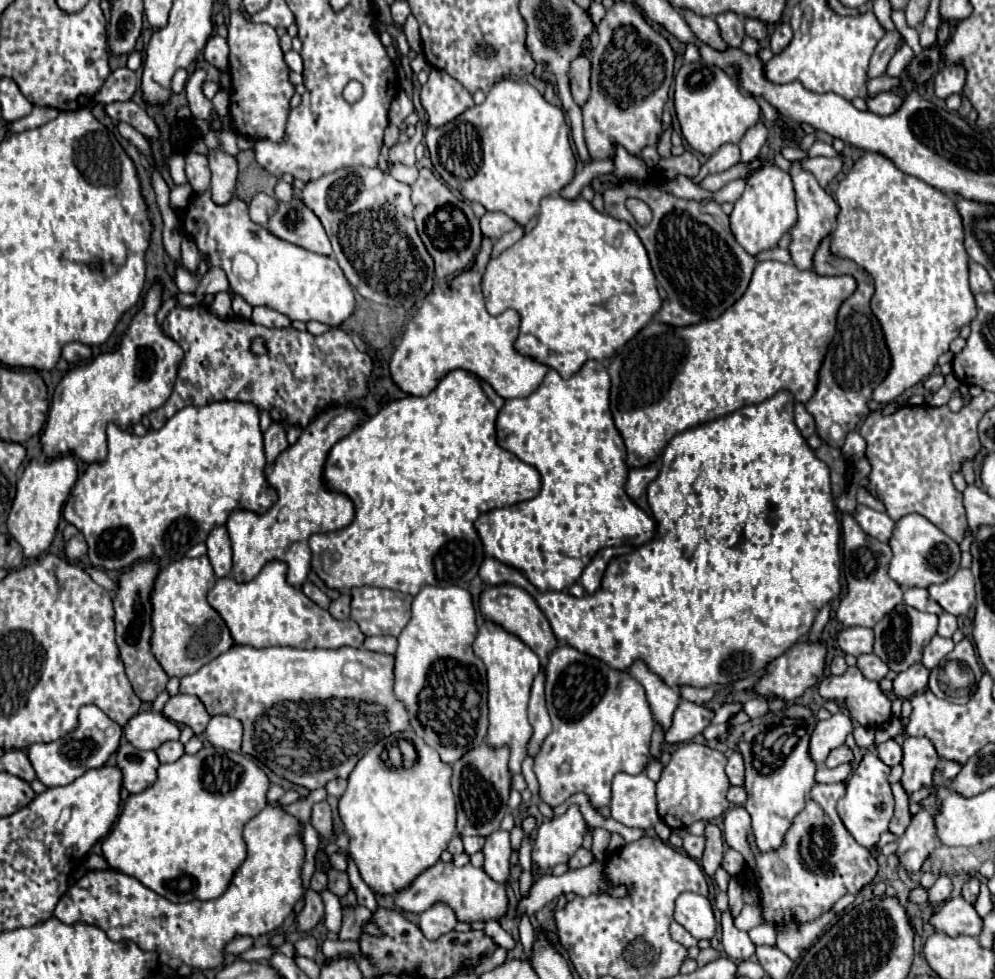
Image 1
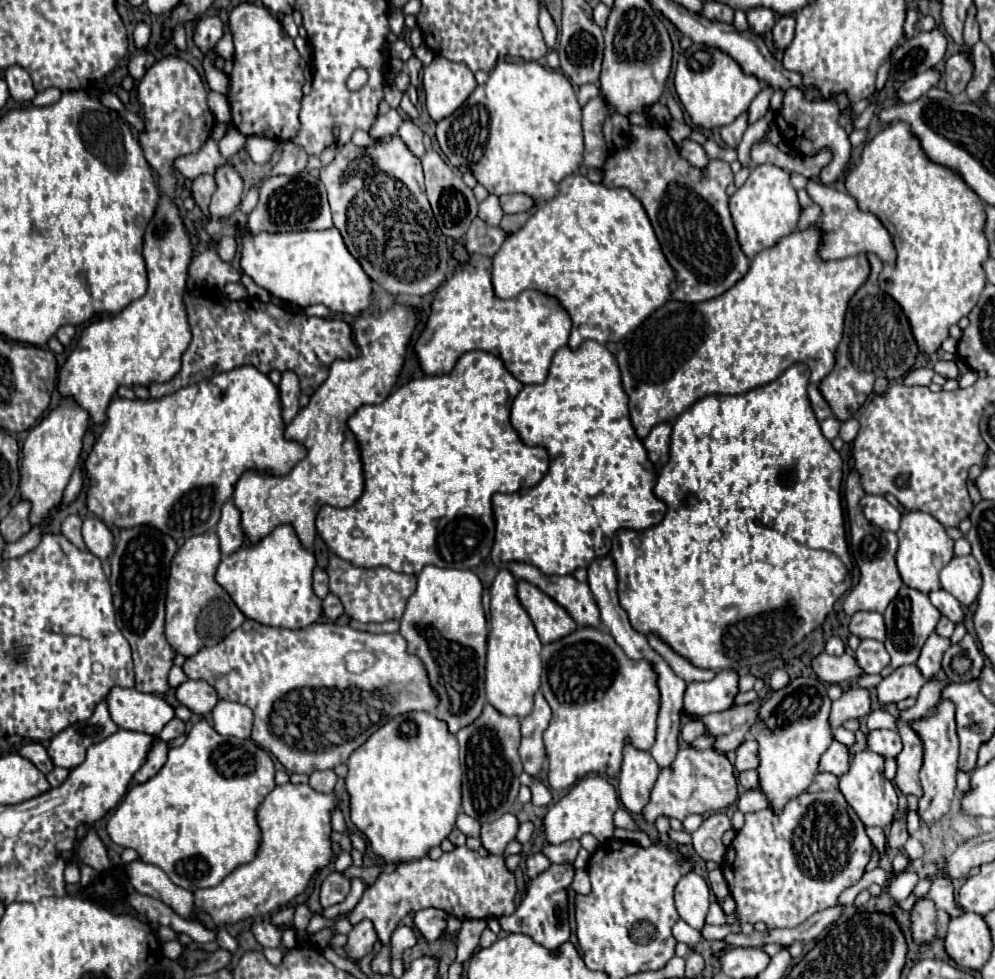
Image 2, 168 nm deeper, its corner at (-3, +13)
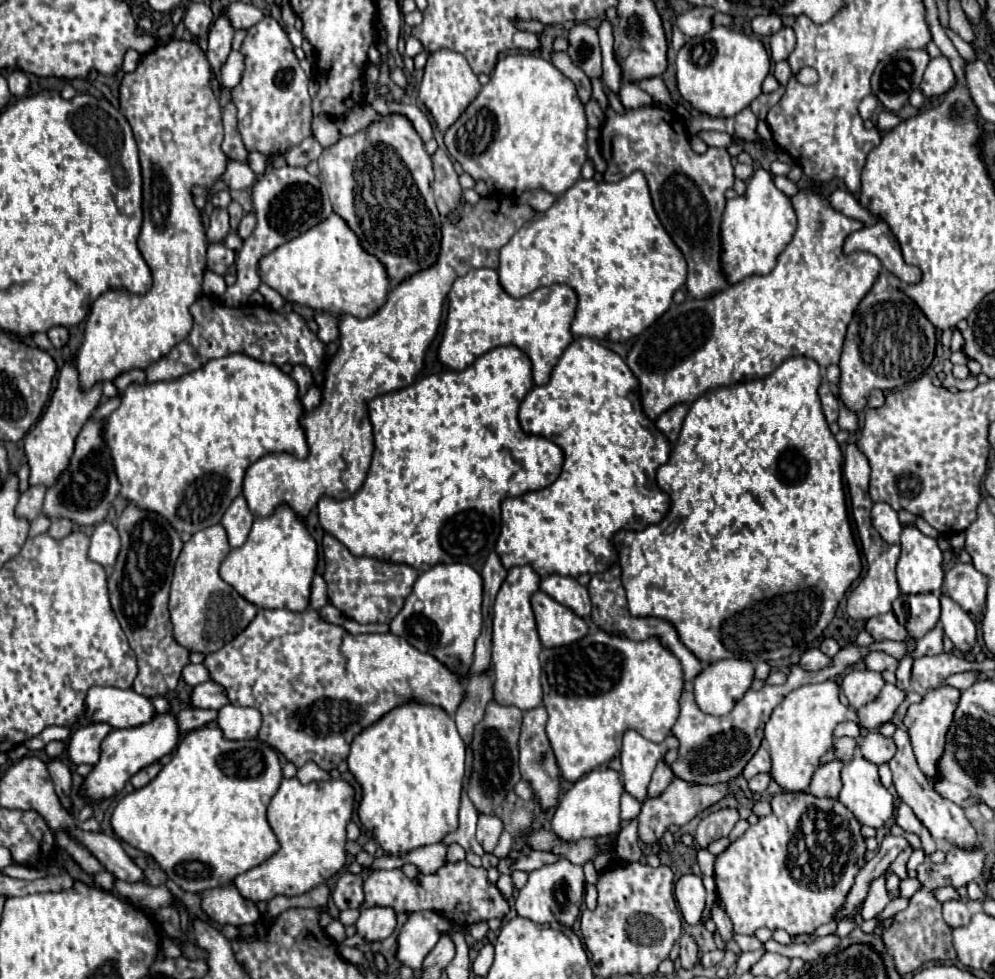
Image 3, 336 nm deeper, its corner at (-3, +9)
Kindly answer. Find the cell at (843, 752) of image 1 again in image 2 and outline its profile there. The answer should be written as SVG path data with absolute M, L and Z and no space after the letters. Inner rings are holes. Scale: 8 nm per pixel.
M833 741L831 747L821 755L819 771L841 777L847 769L849 769L849 749L839 741Z

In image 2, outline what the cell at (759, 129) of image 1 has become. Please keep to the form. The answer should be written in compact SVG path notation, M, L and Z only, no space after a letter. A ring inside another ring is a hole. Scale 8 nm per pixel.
M765 87L759 91L759 95L753 99L749 107L749 123L755 123L759 117L763 117L769 109L769 99L773 95L773 87Z

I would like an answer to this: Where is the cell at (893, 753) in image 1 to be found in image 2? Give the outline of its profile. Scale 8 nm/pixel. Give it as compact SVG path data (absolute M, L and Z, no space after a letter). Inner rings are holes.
M875 729L869 731L867 735L867 747L879 755L883 755L885 759L889 757L897 757L901 751L901 737L897 731L889 731L889 729Z

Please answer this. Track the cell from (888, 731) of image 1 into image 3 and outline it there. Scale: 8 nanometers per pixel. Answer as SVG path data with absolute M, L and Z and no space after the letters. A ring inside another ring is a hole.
M957 673L957 675L951 675L943 681L943 685L949 685L949 687L955 687L959 691L965 691L967 687L971 687L975 683L979 673Z

